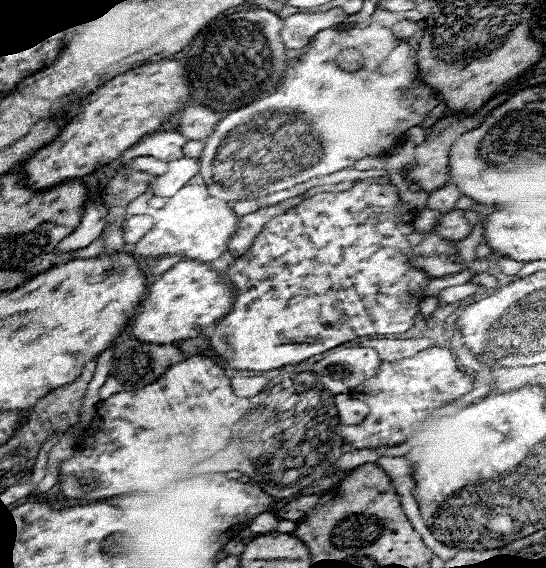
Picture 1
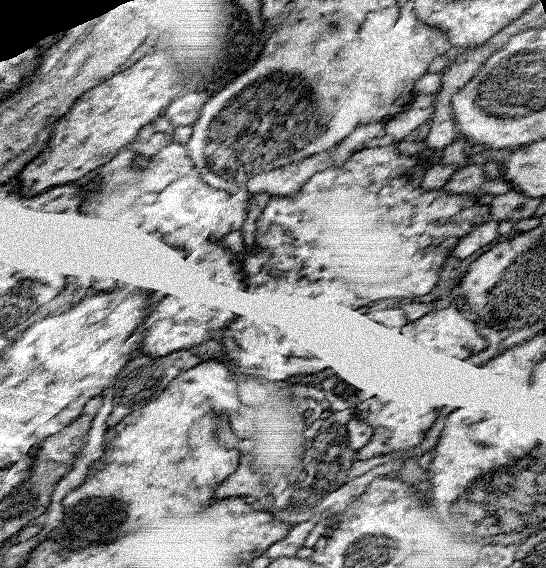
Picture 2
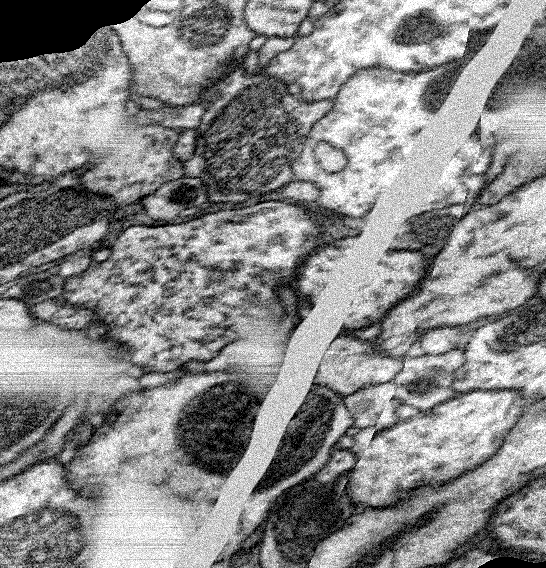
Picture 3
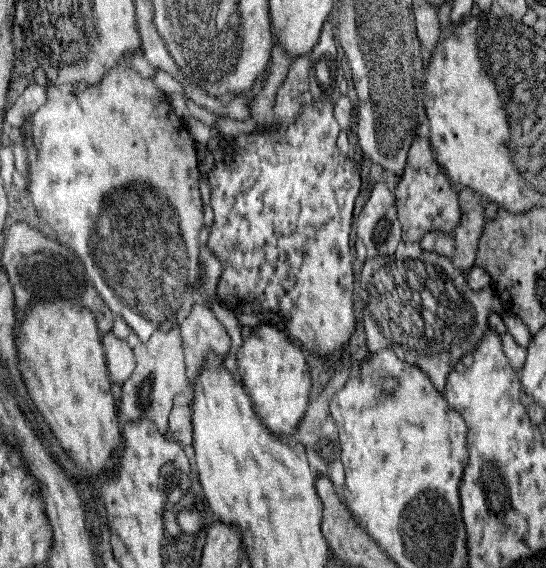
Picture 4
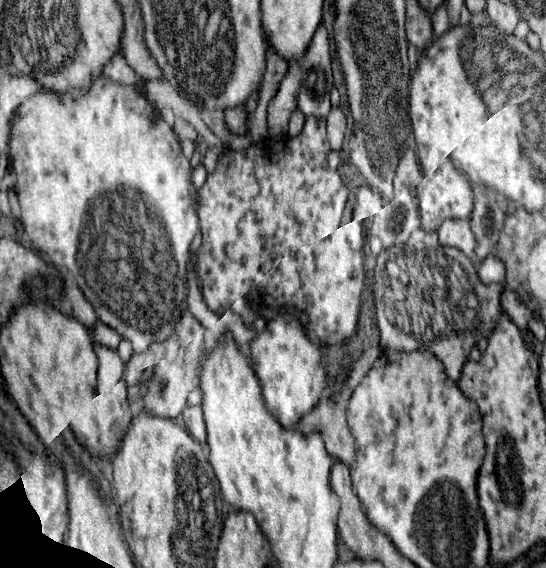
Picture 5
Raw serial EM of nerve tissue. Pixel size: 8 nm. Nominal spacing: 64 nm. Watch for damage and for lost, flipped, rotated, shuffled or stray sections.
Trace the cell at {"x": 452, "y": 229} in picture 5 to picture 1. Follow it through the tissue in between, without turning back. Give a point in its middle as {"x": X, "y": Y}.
{"x": 350, "y": 412}

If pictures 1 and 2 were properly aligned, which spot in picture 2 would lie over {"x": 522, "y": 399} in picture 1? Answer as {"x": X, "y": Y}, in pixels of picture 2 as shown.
{"x": 545, "y": 350}

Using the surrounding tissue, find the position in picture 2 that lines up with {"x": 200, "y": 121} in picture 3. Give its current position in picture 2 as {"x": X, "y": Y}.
{"x": 350, "y": 468}

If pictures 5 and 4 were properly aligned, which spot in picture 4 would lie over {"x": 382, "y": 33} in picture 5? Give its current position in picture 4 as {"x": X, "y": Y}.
{"x": 395, "y": 23}

